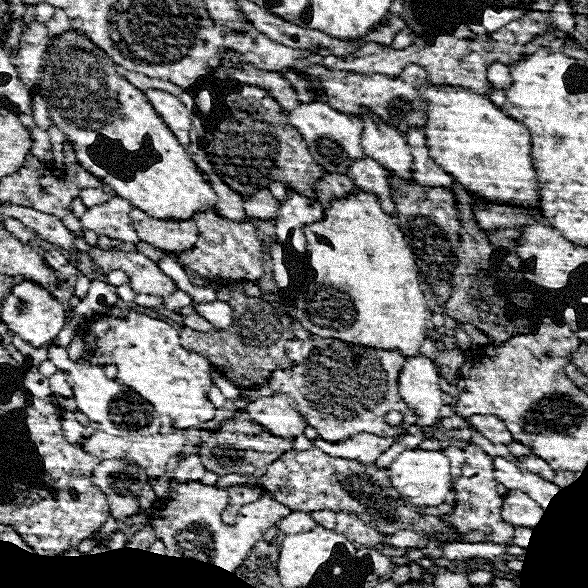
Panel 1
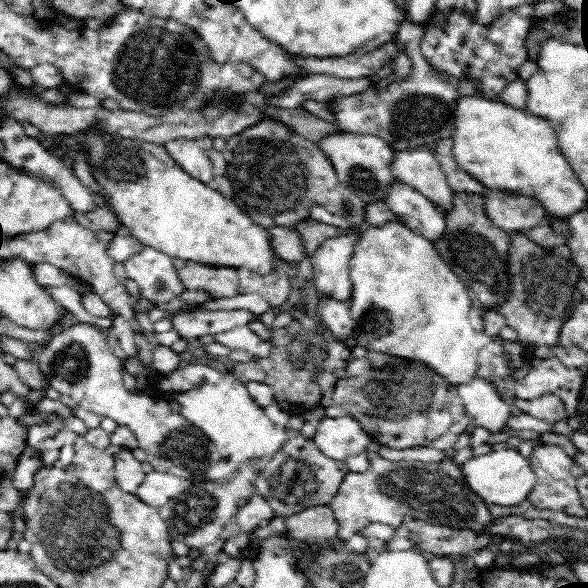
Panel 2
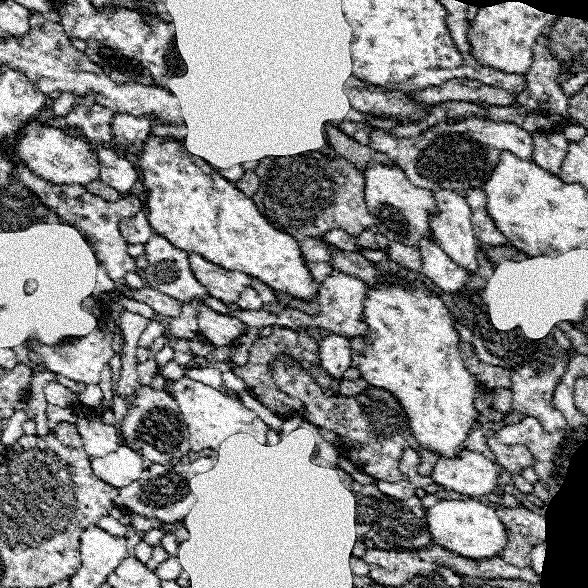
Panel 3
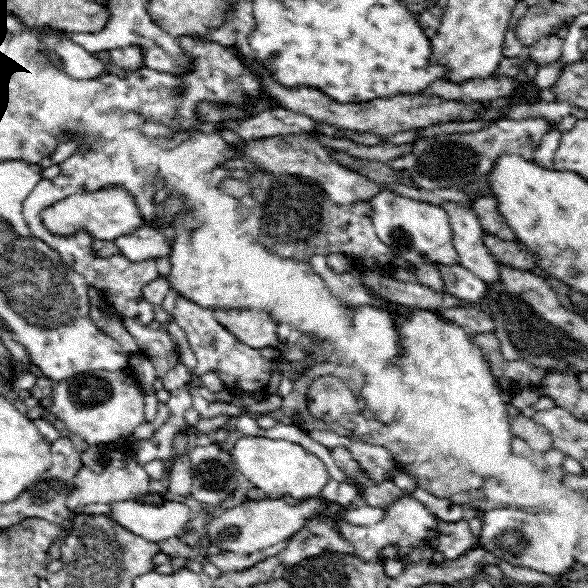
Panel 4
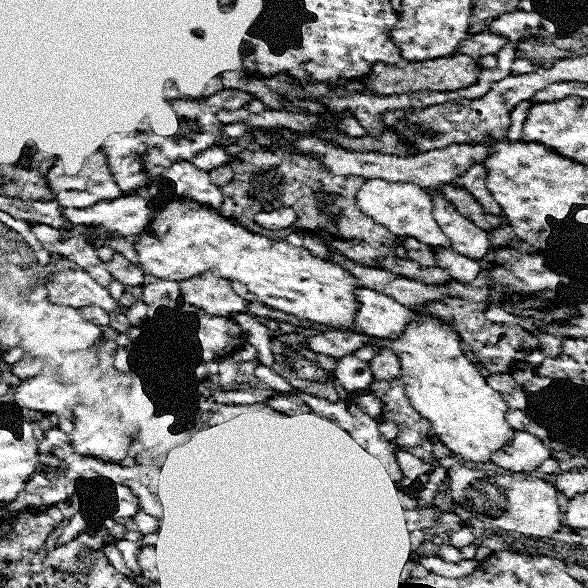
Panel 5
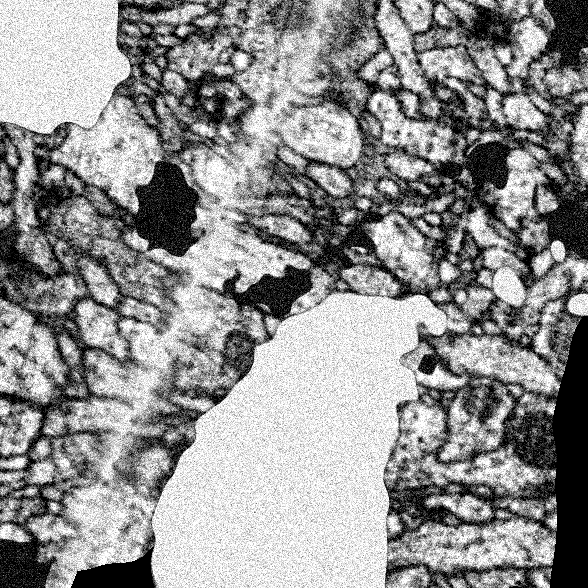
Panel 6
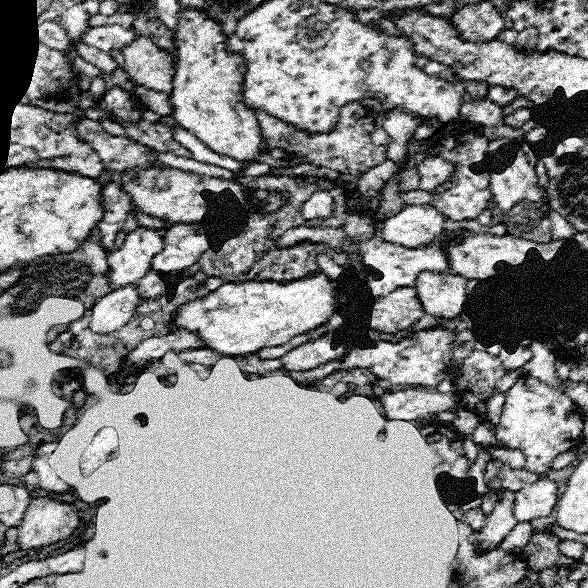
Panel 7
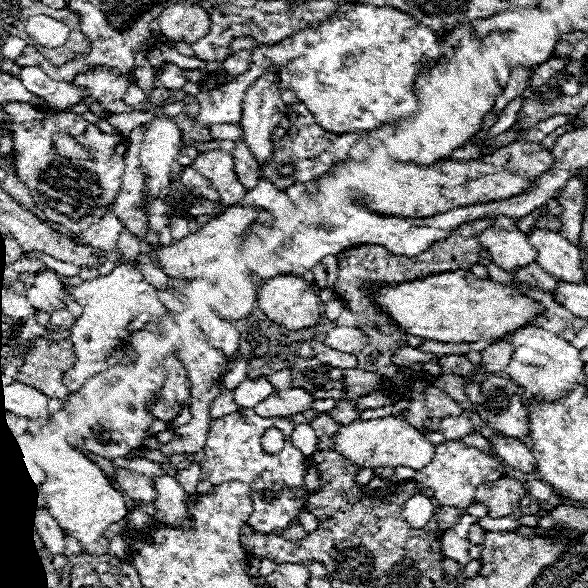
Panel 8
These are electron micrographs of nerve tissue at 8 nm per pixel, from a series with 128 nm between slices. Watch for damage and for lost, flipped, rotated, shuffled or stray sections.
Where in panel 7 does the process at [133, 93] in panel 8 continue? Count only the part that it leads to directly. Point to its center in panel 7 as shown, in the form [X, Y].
[497, 95]

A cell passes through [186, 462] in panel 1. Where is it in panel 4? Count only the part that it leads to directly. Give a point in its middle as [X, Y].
[225, 562]

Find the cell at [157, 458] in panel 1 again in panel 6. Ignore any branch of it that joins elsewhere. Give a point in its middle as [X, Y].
[520, 112]

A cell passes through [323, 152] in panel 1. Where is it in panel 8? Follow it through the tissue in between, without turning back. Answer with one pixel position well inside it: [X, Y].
[509, 248]

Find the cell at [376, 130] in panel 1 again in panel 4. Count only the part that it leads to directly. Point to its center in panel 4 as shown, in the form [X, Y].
[467, 234]

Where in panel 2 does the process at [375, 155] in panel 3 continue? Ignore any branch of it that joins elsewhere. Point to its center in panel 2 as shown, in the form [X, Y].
[304, 123]

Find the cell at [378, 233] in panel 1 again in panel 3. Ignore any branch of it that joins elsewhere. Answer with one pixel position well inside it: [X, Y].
[412, 350]

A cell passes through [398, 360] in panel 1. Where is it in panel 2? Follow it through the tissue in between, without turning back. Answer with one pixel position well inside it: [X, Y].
[392, 401]

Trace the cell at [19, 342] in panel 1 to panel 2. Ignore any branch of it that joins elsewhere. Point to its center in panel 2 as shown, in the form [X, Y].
[92, 420]

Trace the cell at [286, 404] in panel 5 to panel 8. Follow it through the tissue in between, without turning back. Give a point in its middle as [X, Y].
[285, 403]

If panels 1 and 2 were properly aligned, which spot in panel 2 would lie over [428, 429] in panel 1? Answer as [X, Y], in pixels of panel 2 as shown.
[490, 426]

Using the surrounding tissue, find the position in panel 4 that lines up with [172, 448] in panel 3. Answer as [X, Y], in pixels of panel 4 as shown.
[224, 496]

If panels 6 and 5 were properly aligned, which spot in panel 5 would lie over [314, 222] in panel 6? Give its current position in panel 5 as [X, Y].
[276, 350]

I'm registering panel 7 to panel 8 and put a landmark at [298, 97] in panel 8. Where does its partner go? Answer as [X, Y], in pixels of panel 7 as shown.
[363, 100]

